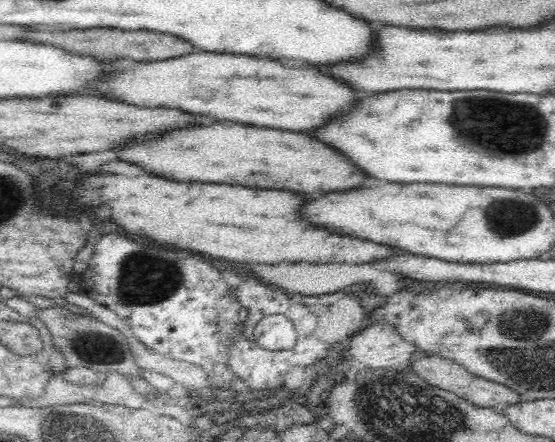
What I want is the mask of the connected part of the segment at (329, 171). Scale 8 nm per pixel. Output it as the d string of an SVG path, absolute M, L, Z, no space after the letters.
M212 124L172 132L168 136L162 136L160 140L124 148L120 152L120 158L132 164L140 164L172 180L284 188L308 198L318 198L328 192L348 192L354 188L362 188L368 180L368 176L350 158L308 132L296 134L278 128L256 128L238 124Z

